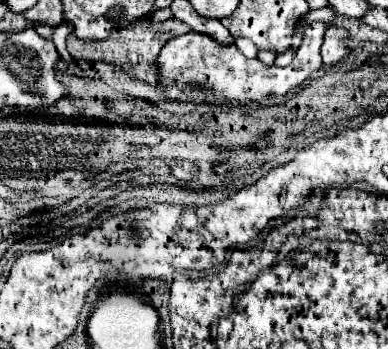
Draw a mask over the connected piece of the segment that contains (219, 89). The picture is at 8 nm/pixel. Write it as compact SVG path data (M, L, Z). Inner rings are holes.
M313 21L305 24L303 42L297 50L295 60L285 66L265 66L259 60L249 60L235 46L219 46L213 38L187 32L183 36L171 38L155 58L157 66L157 84L163 88L163 96L169 102L195 102L195 104L213 104L213 106L247 106L247 104L265 104L271 96L285 96L291 90L305 84L305 80L319 74L321 60L321 42L325 33L325 22ZM209 90L213 98L189 98L191 92Z

